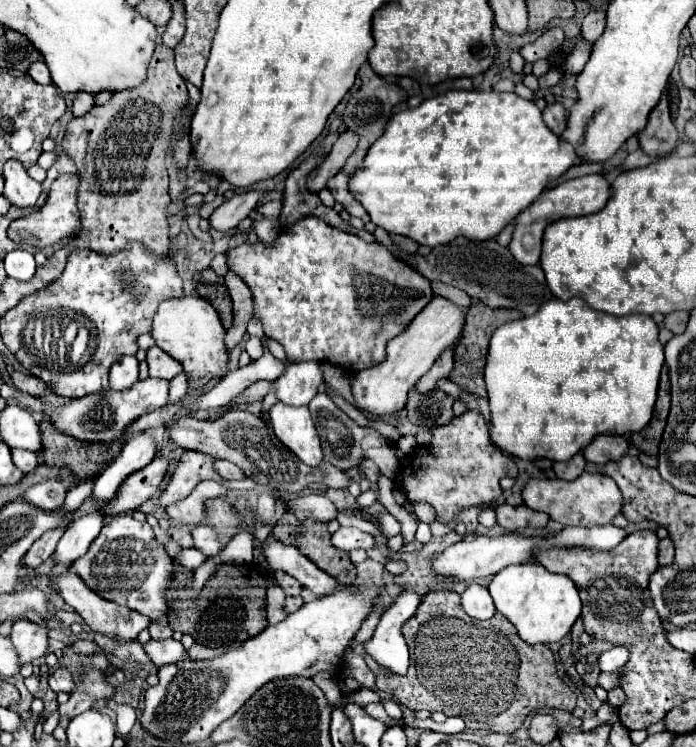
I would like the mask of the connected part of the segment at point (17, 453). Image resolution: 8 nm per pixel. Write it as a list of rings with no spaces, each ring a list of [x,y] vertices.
[[[11,449],[13,455],[13,463],[23,471],[23,473],[31,473],[37,467],[37,455],[25,449]]]

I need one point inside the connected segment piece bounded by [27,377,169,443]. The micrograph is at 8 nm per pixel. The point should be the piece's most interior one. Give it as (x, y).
(102, 417)

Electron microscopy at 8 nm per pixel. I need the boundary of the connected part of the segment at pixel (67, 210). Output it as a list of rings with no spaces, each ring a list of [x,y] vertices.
[[[59,175],[51,185],[47,203],[39,211],[33,211],[27,217],[15,219],[9,225],[7,229],[9,239],[19,245],[33,245],[33,247],[43,249],[43,247],[53,247],[65,237],[77,235],[81,231],[81,217],[79,217],[79,207],[77,207],[77,187],[79,187],[77,175]]]

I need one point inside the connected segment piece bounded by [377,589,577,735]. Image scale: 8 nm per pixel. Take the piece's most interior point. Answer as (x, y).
(480, 670)

